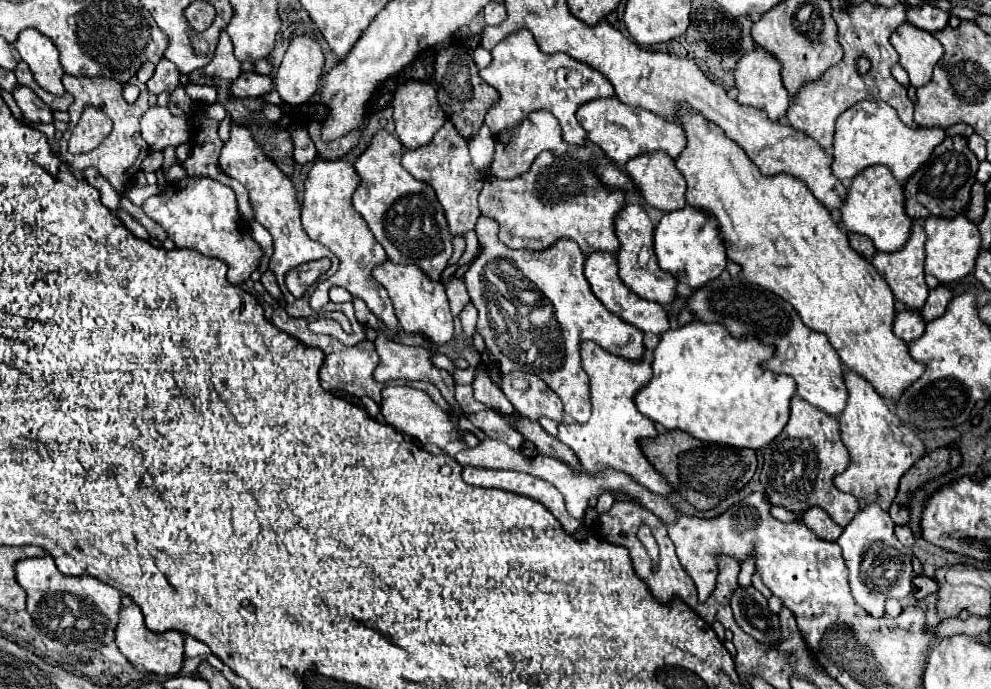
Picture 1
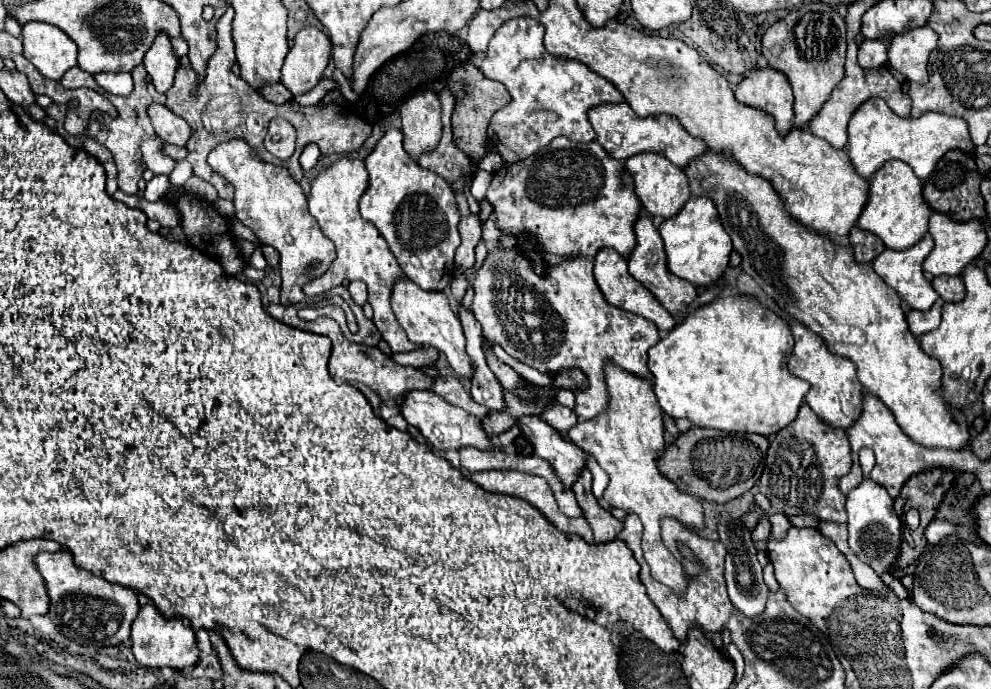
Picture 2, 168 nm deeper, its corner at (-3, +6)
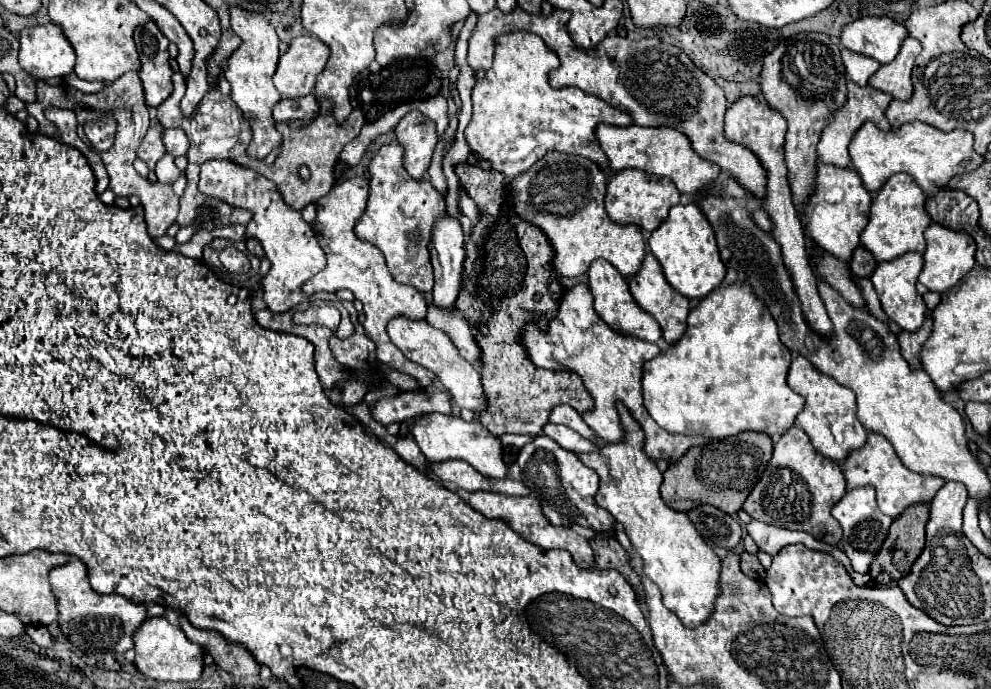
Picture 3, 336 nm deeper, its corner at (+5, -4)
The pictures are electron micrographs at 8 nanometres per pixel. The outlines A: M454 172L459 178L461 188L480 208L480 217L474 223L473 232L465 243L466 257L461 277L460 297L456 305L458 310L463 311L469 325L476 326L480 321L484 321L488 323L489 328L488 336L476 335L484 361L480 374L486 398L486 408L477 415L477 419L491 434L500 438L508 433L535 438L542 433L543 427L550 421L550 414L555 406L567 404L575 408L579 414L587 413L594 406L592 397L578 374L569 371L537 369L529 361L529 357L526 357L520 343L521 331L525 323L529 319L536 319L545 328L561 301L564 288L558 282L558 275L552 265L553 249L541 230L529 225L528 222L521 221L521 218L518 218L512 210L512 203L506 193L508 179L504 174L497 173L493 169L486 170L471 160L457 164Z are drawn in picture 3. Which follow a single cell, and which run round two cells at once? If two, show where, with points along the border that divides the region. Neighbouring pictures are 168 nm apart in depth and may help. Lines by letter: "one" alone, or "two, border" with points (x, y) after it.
A: one

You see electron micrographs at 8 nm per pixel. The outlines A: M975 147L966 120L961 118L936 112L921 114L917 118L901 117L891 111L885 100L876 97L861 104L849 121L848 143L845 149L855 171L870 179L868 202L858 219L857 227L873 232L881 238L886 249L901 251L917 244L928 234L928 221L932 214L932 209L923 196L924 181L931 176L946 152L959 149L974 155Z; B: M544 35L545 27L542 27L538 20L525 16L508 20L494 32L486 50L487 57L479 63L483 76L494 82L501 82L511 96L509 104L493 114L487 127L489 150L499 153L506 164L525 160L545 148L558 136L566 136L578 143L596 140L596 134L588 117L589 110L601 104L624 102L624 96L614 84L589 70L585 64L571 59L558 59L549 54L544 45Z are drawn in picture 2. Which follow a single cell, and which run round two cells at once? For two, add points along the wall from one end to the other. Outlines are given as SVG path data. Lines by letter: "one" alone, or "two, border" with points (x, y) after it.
A: two, border (870, 179), (888, 160), (899, 159), (904, 161), (923, 181)
B: one

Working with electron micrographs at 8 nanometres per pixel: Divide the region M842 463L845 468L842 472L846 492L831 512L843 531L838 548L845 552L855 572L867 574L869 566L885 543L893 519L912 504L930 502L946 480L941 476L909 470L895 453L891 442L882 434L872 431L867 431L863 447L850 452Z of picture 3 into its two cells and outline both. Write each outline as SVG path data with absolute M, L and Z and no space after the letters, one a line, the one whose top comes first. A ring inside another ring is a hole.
M867 431L867 440L863 447L850 452L842 463L845 468L842 472L846 481L846 491L873 486L881 512L892 519L897 518L912 504L930 502L946 483L945 478L941 476L919 474L909 470L895 453L891 442L882 434L872 431Z
M873 486L848 490L845 495L833 506L831 515L840 524L843 531L838 548L845 552L855 572L867 574L881 546L884 545L887 533L893 519L881 512L878 506L876 491Z

